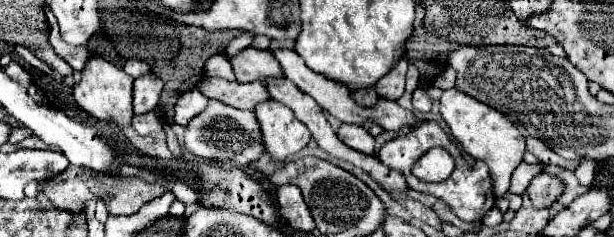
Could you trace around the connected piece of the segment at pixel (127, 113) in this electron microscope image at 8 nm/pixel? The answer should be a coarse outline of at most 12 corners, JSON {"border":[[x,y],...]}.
{"border":[[90,57],[76,103],[100,121],[132,123],[132,77]]}

